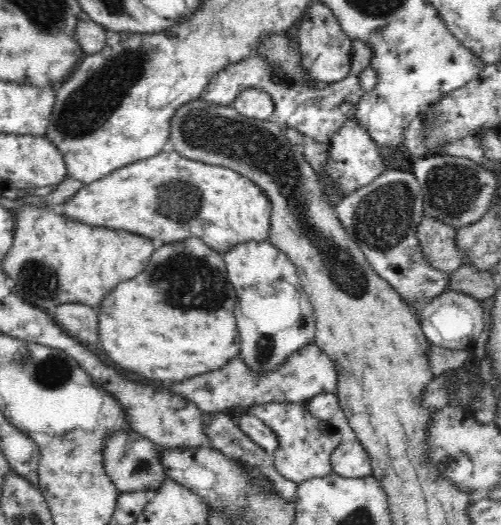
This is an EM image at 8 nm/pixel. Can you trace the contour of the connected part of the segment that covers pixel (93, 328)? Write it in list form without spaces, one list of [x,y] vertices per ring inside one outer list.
[[[65,303],[56,307],[52,316],[69,337],[80,338],[89,348],[97,350],[98,347],[94,345],[100,341],[98,315],[90,307],[78,303]]]

